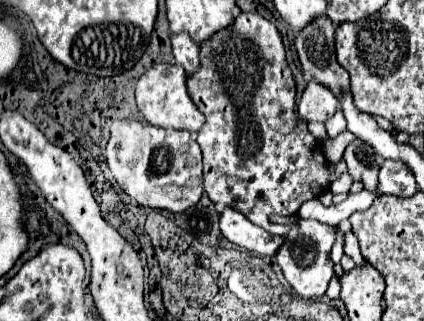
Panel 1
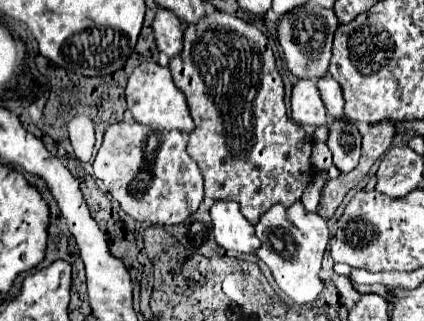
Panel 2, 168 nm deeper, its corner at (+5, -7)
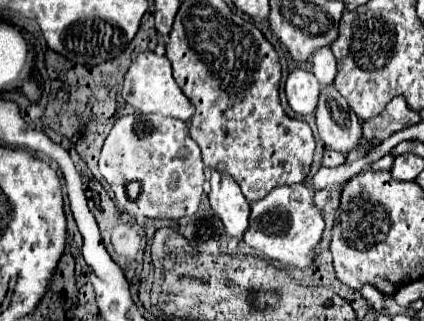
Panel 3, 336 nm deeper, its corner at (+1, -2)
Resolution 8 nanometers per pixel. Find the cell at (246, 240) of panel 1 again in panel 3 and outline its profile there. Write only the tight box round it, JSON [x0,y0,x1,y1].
[209,170,249,238]

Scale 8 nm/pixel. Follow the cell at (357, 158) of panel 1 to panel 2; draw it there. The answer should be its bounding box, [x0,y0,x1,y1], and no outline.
[327,119,361,173]

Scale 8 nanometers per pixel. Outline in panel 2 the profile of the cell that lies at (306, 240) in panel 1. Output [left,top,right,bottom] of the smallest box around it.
[255,201,329,305]

